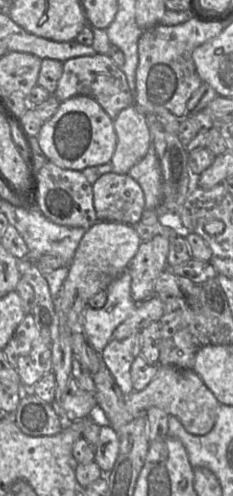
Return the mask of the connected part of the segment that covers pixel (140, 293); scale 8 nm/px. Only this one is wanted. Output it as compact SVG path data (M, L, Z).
M157 235L142 242L128 272L132 277L131 296L136 303L155 296L154 285L159 273L167 267L171 238Z

